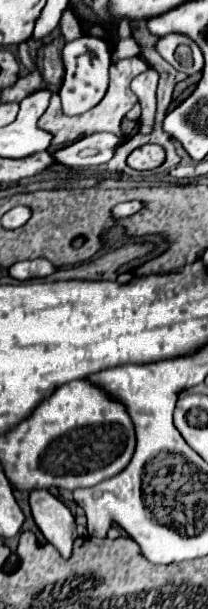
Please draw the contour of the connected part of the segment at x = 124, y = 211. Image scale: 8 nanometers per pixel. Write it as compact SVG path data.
M124 201L124 203L118 203L118 205L112 207L112 215L114 215L116 219L120 219L120 217L130 217L130 215L134 215L136 211L140 211L142 205L144 205L142 201Z

